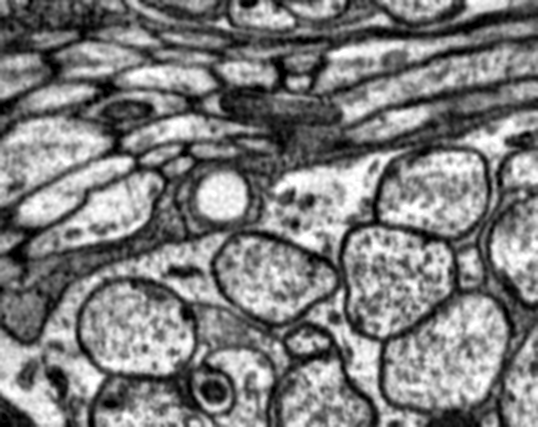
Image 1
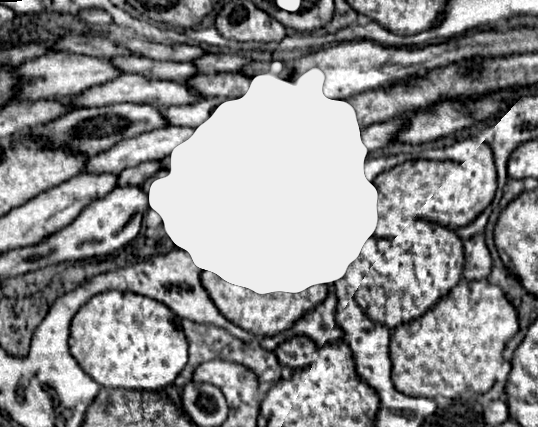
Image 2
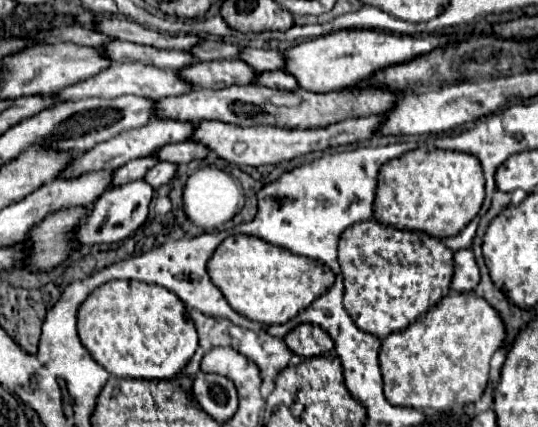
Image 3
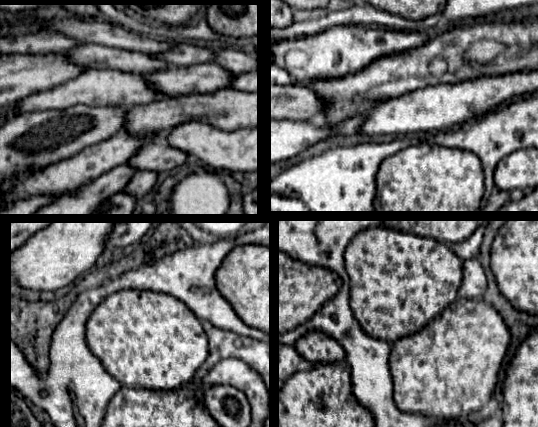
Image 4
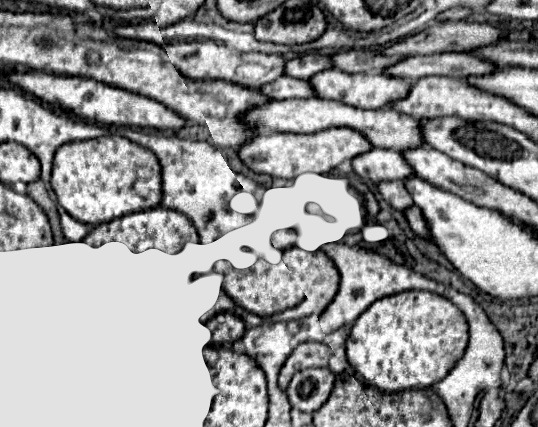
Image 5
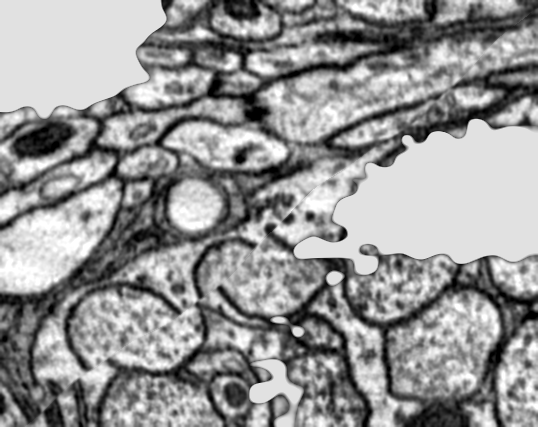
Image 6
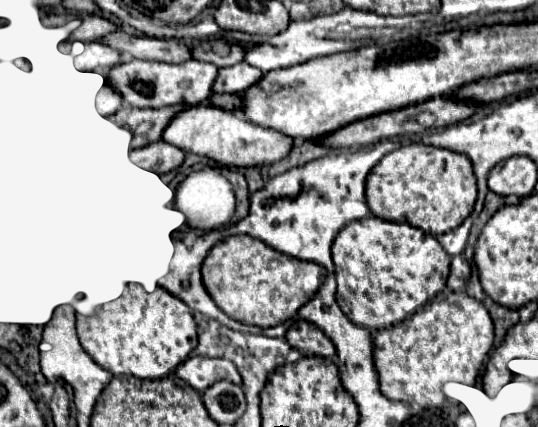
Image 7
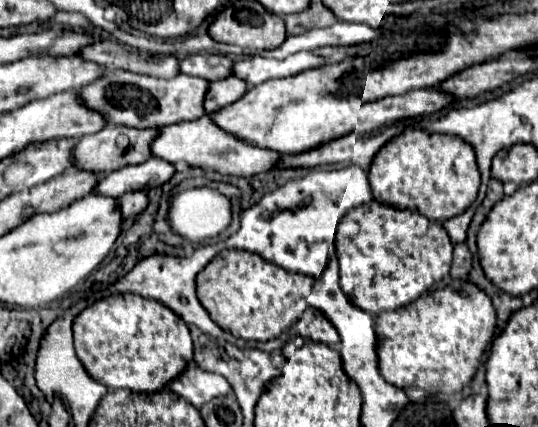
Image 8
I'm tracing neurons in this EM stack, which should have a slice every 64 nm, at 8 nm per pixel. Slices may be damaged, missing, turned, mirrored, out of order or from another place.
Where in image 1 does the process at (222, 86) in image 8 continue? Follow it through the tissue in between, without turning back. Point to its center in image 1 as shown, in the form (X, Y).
(299, 84)

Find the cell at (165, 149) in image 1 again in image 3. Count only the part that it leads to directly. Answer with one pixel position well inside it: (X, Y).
(136, 169)

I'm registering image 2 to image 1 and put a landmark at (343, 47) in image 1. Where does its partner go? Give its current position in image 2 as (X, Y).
(334, 58)

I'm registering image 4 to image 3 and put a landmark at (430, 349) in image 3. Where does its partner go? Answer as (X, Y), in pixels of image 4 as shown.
(440, 356)

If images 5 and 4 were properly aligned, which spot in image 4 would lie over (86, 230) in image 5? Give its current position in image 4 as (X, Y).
(455, 248)

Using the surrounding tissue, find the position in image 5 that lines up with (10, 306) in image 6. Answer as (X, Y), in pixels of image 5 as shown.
(525, 311)

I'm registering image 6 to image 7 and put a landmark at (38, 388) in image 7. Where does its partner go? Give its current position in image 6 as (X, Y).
(30, 394)

